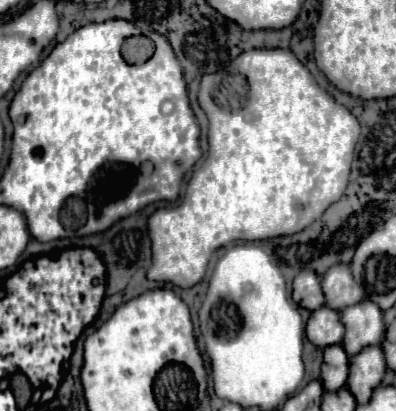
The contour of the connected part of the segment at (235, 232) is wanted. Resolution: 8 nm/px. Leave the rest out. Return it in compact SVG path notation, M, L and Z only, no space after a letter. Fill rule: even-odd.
M284 48L248 50L242 52L232 66L234 70L244 72L248 80L250 92L244 108L276 108L276 112L217 110L217 105L224 104L198 100L210 120L210 152L204 164L193 172L182 204L156 210L148 218L148 232L152 238L152 266L146 274L148 280L190 288L204 278L208 260L220 246L236 242L236 236L240 236L240 240L264 240L302 232L312 220L320 218L330 204L338 202L348 186L360 124L346 106L338 104L318 86L294 52ZM308 120L312 120L312 148L308 148Z

